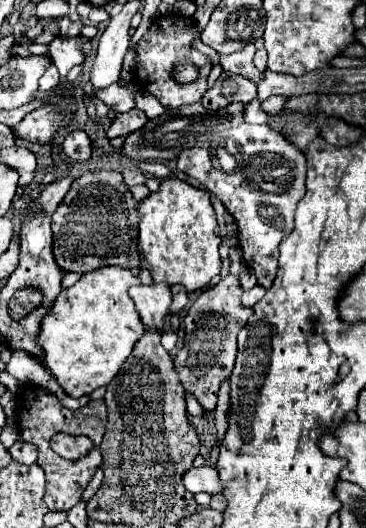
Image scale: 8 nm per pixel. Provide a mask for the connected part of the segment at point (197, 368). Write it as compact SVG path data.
M225 275L217 285L203 291L193 305L187 309L185 321L185 339L183 347L175 355L175 371L179 373L179 381L185 393L195 395L201 407L209 413L217 405L217 391L221 383L229 377L235 353L237 353L237 333L247 323L249 315L253 313L249 307L241 305L241 283L237 275Z

